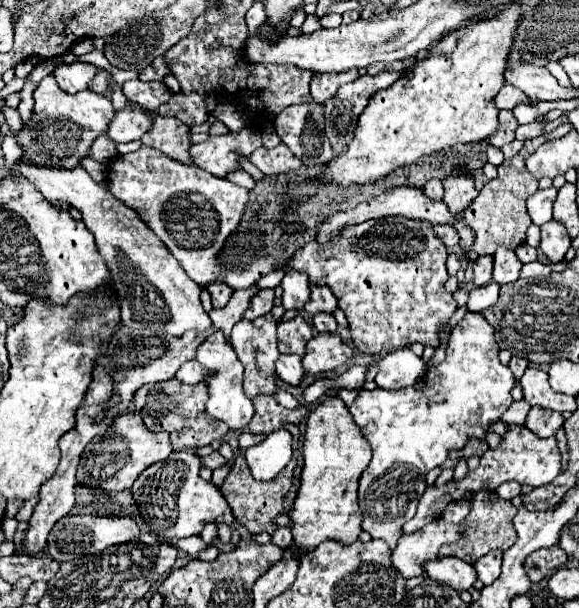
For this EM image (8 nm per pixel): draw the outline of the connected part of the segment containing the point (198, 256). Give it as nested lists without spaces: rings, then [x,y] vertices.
[[[141,145],[135,153],[117,155],[107,167],[107,189],[139,213],[149,229],[179,259],[185,273],[199,285],[223,277],[231,289],[245,289],[269,271],[288,266],[287,262],[278,265],[271,257],[260,257],[250,264],[221,265],[217,261],[219,251],[241,221],[247,189],[227,179],[213,177],[195,165],[181,165],[159,149]]]

